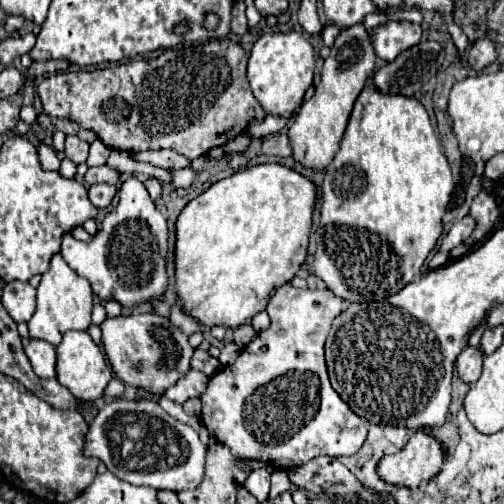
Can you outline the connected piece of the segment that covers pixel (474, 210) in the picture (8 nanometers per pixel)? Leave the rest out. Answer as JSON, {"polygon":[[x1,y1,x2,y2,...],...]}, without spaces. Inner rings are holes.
{"polygon":[[482,189,482,193,476,195,476,199,474,199,472,207,470,207,470,215,476,219,478,225,476,225,474,233,472,233,472,237,468,237,466,245,474,245,476,241,484,239,492,231,492,227,494,227,494,223,498,219,498,205,496,205,494,195,490,191]]}

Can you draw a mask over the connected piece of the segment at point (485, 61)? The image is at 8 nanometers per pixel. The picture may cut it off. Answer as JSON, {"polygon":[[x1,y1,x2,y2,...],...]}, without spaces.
{"polygon":[[480,37,472,43,470,51,468,51,468,63,472,69,480,71,486,65,490,65,496,59,496,43,490,37]]}

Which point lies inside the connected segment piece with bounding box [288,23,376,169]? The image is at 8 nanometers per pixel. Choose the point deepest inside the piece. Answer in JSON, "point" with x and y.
{"point":[320,123]}

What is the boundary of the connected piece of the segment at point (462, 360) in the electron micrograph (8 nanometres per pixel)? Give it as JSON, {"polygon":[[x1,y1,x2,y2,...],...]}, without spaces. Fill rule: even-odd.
{"polygon":[[466,347,456,361,456,371,460,379,470,385,476,383,482,373,482,359,484,359,484,353,480,351,480,347]]}

